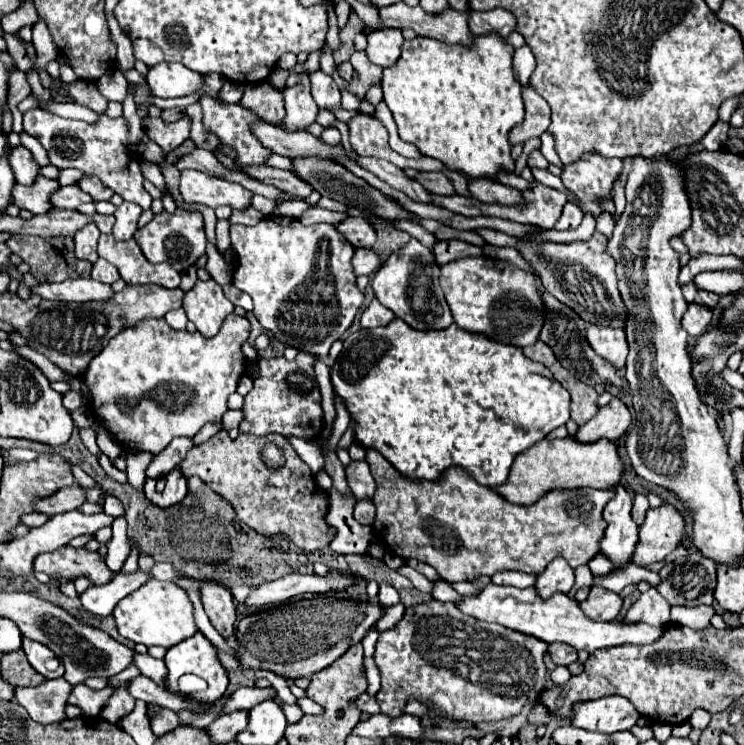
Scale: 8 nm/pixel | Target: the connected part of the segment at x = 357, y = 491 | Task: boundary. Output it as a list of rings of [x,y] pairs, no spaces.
[[[352,462],[346,468],[346,478],[348,478],[348,486],[354,492],[356,500],[364,500],[364,498],[374,496],[376,484],[374,484],[374,478],[372,478],[366,462]]]

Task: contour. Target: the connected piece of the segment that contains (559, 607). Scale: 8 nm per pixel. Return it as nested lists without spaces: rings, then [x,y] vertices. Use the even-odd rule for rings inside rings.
[[[488,584],[478,596],[464,596],[464,600],[458,604],[458,608],[478,620],[484,622],[496,622],[510,630],[534,636],[544,642],[564,642],[570,644],[576,650],[600,650],[620,644],[652,644],[660,634],[664,634],[664,628],[648,626],[644,622],[640,624],[624,624],[624,622],[592,622],[578,606],[578,602],[570,600],[566,594],[554,594],[548,600],[542,600],[534,586],[520,590],[512,586],[496,586]]]

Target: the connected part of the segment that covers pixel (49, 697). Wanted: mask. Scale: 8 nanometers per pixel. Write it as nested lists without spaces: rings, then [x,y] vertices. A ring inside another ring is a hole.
[[[46,680],[36,688],[16,688],[16,700],[22,704],[30,718],[40,724],[52,724],[64,720],[64,706],[72,686],[64,680]]]

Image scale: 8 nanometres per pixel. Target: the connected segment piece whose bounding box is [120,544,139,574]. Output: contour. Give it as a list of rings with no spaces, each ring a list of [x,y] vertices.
[[[134,544],[120,572],[122,572],[123,574],[130,574],[138,570],[139,569],[138,558],[139,558],[138,546]]]

